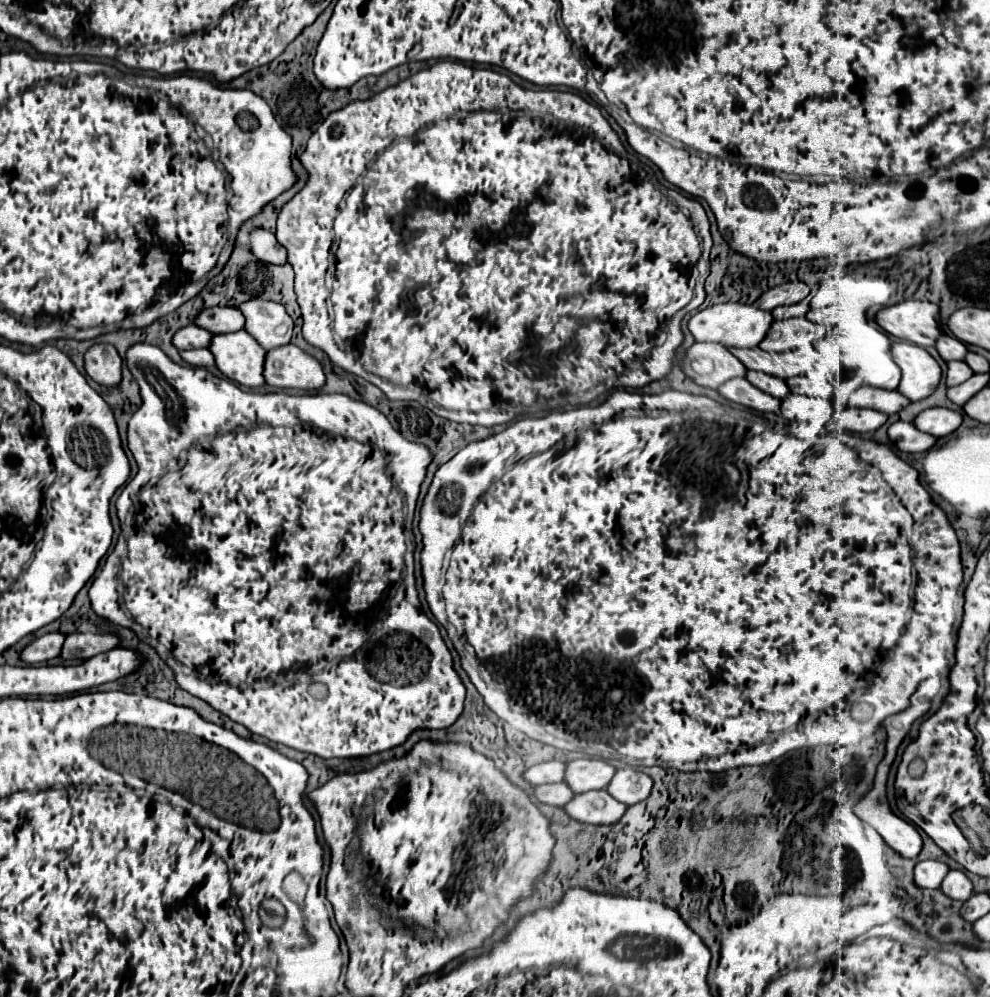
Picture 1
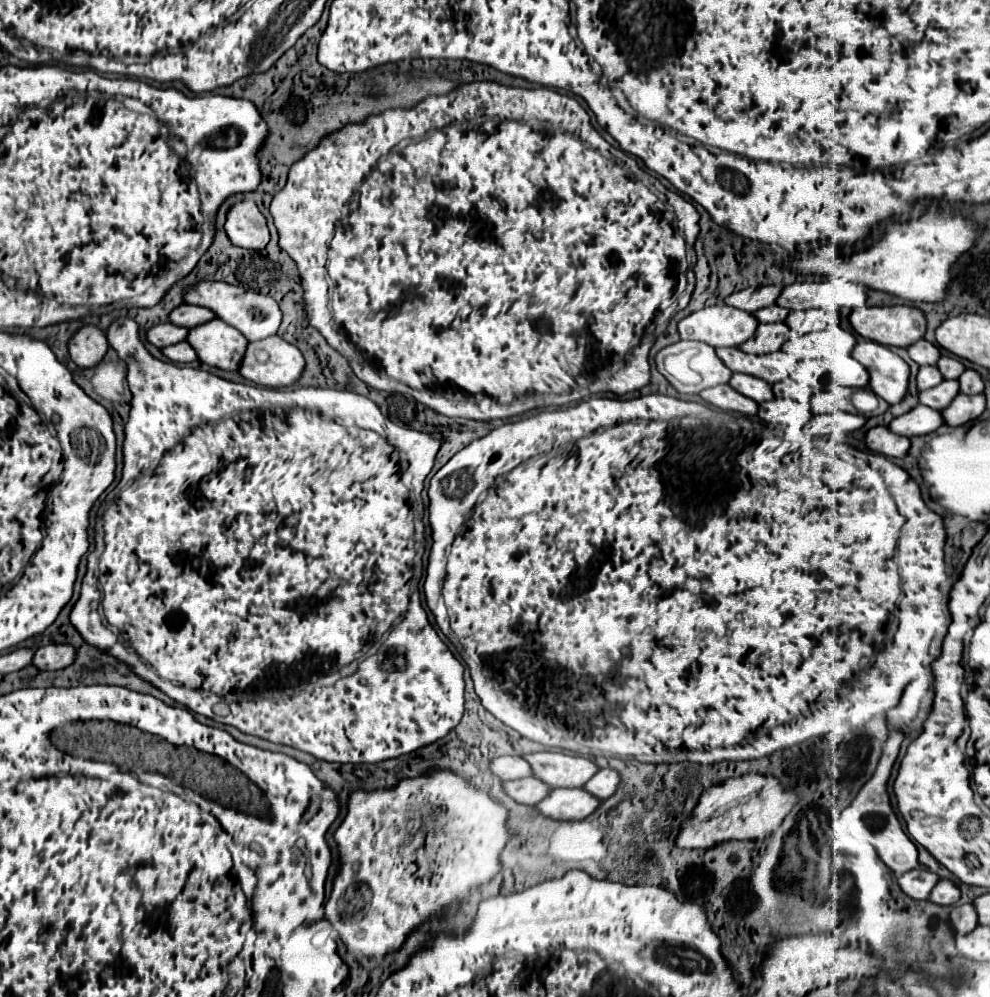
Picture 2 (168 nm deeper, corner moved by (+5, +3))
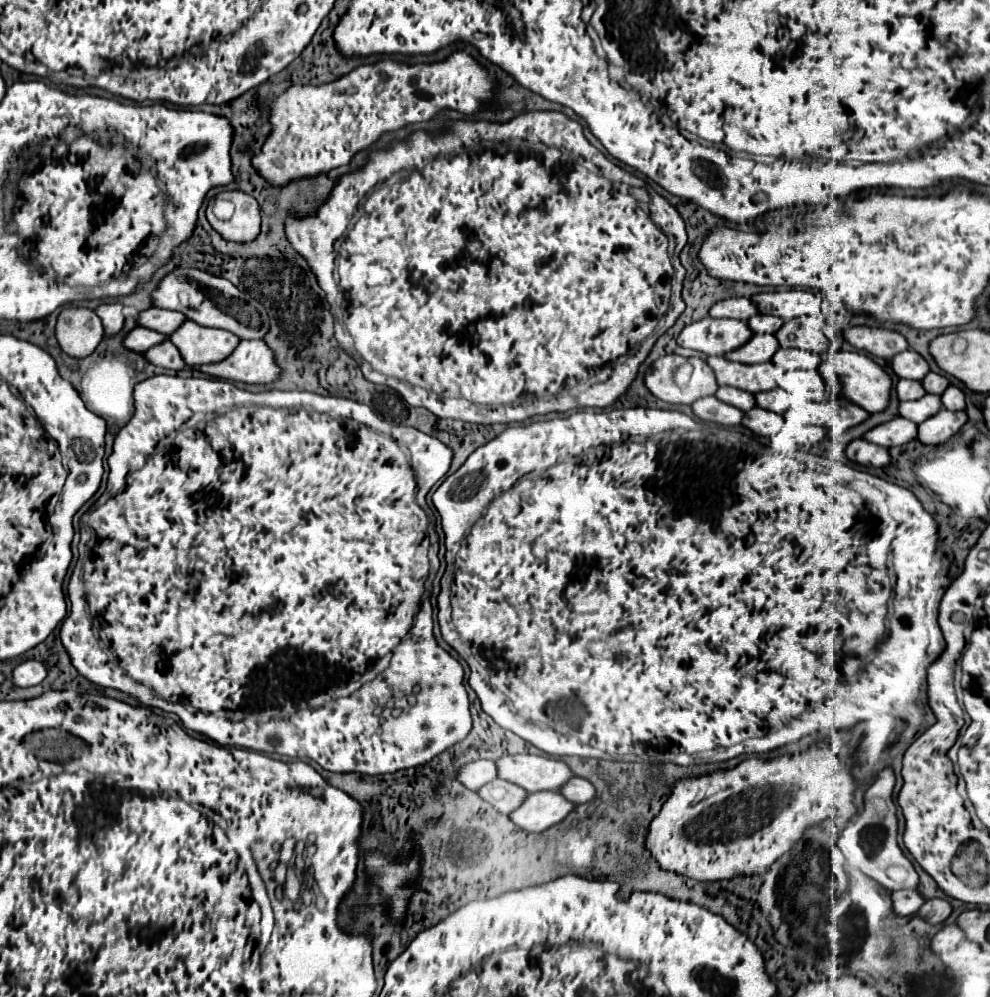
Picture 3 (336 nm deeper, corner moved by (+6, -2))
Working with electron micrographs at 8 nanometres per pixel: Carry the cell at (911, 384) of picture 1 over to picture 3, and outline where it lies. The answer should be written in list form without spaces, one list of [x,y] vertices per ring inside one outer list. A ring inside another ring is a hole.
[[[842,350],[830,354],[830,356],[824,360],[822,368],[820,368],[820,374],[824,376],[824,380],[826,380],[828,384],[832,382],[832,372],[836,372],[838,378],[840,378],[840,382],[844,384],[844,392],[842,392],[842,394],[844,394],[848,400],[852,400],[854,404],[862,406],[862,408],[868,410],[870,414],[882,412],[882,410],[888,408],[890,392],[892,392],[892,378],[890,378],[890,374],[888,374],[882,366],[878,366],[878,364],[876,364],[872,358],[868,358],[866,354],[862,354],[862,352],[842,352]]]

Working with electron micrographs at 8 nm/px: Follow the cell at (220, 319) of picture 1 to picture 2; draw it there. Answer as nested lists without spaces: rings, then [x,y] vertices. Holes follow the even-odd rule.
[[[179,305],[173,309],[173,313],[169,313],[169,321],[173,325],[179,325],[179,327],[195,327],[195,325],[201,325],[205,321],[211,321],[215,315],[213,311],[205,309],[205,307],[195,307],[195,305]]]

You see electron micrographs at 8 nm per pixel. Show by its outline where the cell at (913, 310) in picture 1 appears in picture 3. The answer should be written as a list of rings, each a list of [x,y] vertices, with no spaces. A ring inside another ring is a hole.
[[[852,326],[844,332],[844,338],[858,350],[866,350],[878,358],[894,358],[898,352],[908,350],[908,340],[888,328],[874,328],[874,326]]]

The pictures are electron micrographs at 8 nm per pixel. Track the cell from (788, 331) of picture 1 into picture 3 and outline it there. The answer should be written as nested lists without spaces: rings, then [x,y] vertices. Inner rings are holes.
[[[754,334],[744,346],[728,352],[726,358],[740,364],[758,364],[758,362],[768,362],[778,348],[780,344],[776,342],[774,334]]]

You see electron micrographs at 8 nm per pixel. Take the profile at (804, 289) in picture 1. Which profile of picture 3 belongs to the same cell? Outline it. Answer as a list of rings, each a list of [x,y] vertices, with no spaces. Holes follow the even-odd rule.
[[[728,298],[722,302],[716,302],[710,310],[712,318],[738,318],[748,320],[756,314],[756,304],[750,298]]]

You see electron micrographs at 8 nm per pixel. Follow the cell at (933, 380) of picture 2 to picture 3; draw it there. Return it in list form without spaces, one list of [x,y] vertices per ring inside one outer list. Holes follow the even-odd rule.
[[[900,380],[896,386],[898,398],[900,400],[918,400],[922,398],[926,392],[922,390],[922,382],[920,380]]]

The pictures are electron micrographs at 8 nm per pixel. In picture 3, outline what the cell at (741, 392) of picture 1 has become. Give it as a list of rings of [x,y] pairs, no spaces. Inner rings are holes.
[[[704,396],[704,398],[696,400],[692,404],[692,410],[700,420],[710,420],[710,422],[726,424],[726,426],[736,426],[736,424],[740,424],[740,418],[744,418],[742,410],[738,410],[726,402],[718,402],[716,396]]]

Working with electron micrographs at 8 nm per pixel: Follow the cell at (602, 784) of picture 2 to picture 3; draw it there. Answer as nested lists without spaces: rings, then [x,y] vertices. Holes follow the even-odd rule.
[[[572,778],[560,792],[574,804],[586,804],[596,796],[596,788],[586,778]]]

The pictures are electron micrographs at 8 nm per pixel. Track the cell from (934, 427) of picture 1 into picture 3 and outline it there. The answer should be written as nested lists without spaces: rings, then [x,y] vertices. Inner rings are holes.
[[[894,418],[890,422],[884,422],[876,428],[872,428],[868,434],[864,434],[864,438],[872,444],[880,444],[880,446],[886,446],[886,448],[892,448],[892,446],[900,446],[900,444],[906,444],[910,440],[916,438],[916,430],[918,430],[918,424],[908,420],[908,418]]]

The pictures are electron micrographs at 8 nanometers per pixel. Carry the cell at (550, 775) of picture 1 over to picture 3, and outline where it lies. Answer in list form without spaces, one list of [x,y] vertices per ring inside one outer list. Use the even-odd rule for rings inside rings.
[[[478,760],[472,764],[466,764],[458,772],[458,780],[468,786],[470,790],[480,790],[480,786],[496,780],[496,764],[492,760]]]

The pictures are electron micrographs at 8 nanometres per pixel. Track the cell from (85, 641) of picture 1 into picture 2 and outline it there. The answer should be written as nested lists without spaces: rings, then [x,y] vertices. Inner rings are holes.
[[[47,645],[35,651],[33,665],[41,671],[57,671],[71,665],[73,659],[75,659],[75,649],[71,645]]]

